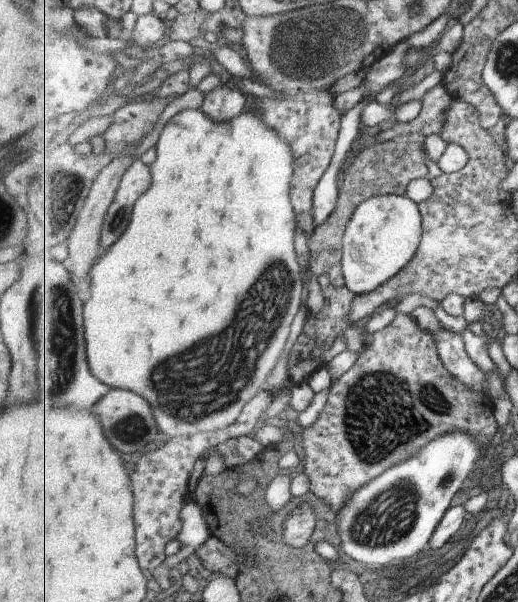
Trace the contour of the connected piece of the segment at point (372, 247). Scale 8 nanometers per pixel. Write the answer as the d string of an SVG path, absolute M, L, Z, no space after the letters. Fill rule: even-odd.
M388 194L368 198L353 213L343 240L343 276L356 295L373 292L397 276L414 259L424 233L418 203L407 195Z

